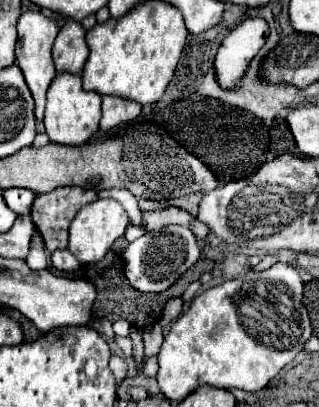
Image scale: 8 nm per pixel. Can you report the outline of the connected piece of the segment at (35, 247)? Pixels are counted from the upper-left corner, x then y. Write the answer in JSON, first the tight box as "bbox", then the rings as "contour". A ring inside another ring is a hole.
{"bbox":[26,230,48,268],"contour":[[[34,230],[34,234],[32,234],[32,242],[30,242],[30,252],[28,252],[28,256],[26,256],[26,264],[32,264],[32,266],[36,266],[36,268],[48,268],[44,242],[42,242],[42,236],[38,236],[38,234],[36,234],[36,230]]]}

